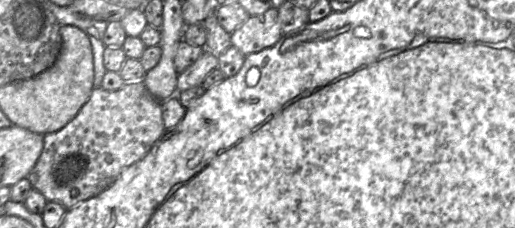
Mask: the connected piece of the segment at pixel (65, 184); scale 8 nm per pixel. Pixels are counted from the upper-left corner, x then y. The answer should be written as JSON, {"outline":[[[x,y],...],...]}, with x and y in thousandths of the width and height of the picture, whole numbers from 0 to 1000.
{"outline":[[[278,355],[243,360],[223,399],[183,386],[171,443],[136,535],[117,570],[85,592],[80,680],[52,781],[62,825],[80,842],[91,882],[138,917],[204,833],[243,737],[280,693],[320,575],[315,447],[289,404]]]}

